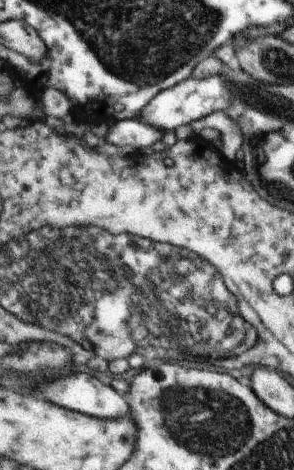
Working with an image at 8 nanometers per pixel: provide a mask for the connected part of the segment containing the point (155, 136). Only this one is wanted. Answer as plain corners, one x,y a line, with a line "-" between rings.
125,119
109,126
103,141
123,151
149,152
150,146
162,140
163,131
146,125
144,121

